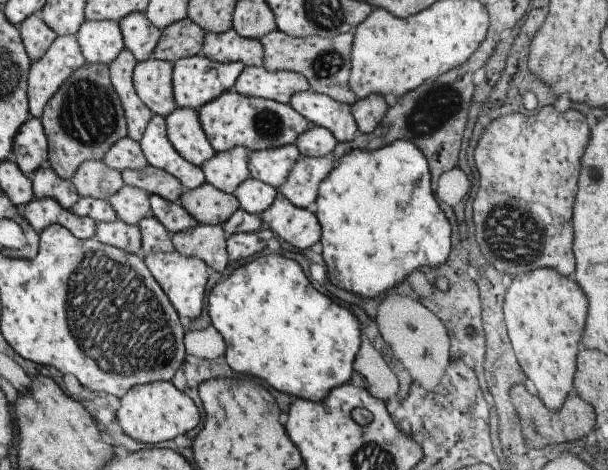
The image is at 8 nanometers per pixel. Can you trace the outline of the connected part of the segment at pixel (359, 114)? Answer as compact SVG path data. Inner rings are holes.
M369 93L362 99L358 98L351 105L351 112L357 123L359 133L369 134L384 119L389 108L384 96L379 93Z

